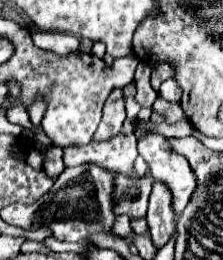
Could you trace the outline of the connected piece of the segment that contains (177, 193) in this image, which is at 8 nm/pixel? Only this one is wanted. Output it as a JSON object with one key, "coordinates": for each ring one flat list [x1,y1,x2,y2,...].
{"coordinates":[[145,133,139,137,139,155,147,161,153,179,169,185,175,217,179,217,197,185,187,159,175,153,169,141,157,133]]}

